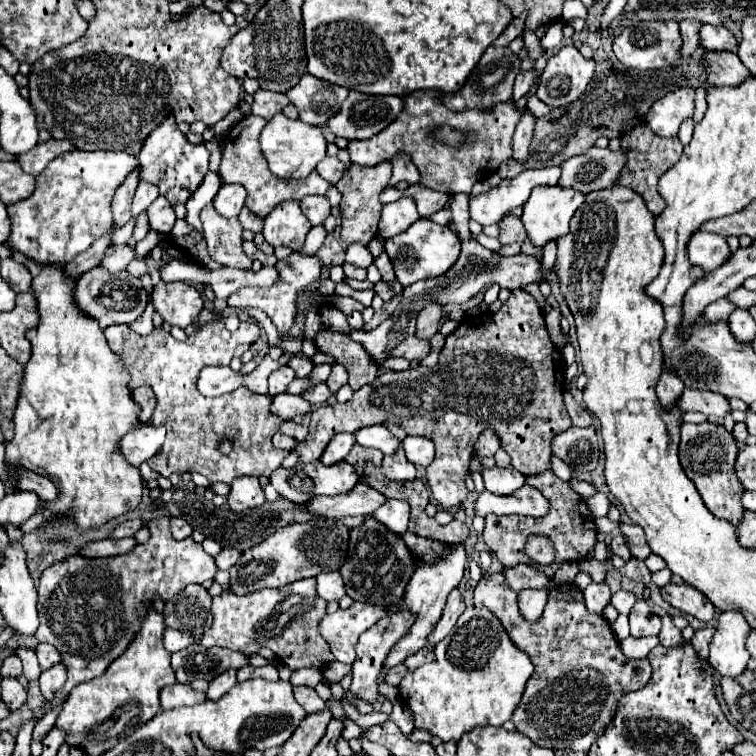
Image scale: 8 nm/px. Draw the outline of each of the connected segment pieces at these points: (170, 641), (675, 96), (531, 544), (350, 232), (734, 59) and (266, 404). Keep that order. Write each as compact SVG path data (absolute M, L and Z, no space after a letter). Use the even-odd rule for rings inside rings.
M165 629L165 633L163 633L163 643L165 643L165 649L169 651L169 653L175 653L175 651L181 651L181 649L185 649L185 647L189 647L191 643L193 643L195 639L189 635L189 633L181 633L181 631L177 631L177 629Z
M683 87L673 93L667 93L659 101L655 101L645 117L647 127L661 137L673 137L679 133L679 127L685 119L693 115L693 99L695 89Z
M541 535L531 537L527 541L527 555L535 563L539 563L539 565L551 565L553 559L555 559L555 551L553 551L549 539L547 537L541 537Z
M379 163L377 167L359 167L359 165L349 165L341 177L341 181L335 185L341 195L341 239L351 245L351 243L361 243L367 245L375 235L377 235L377 223L381 217L381 201L379 195L385 189L387 181L391 177L391 163Z
M705 51L703 55L707 55L707 61L711 63L709 81L707 81L709 85L739 87L741 83L745 83L751 77L751 73L747 71L747 67L743 67L737 53L727 53L727 51L725 53L709 53L709 51Z
M221 321L207 323L185 341L173 339L173 335L163 327L155 327L147 337L143 337L131 331L129 325L107 327L105 337L111 351L123 359L123 365L131 375L129 387L151 387L157 397L157 409L151 423L167 427L167 441L147 463L159 475L169 477L173 473L195 471L205 475L211 483L231 483L242 475L270 477L277 467L281 467L287 451L273 447L271 437L277 433L283 419L271 415L271 397L257 395L245 387L215 399L207 399L197 391L197 377L203 367L229 365L237 345L251 345L257 341L259 327L253 321L241 323L237 331L227 331ZM223 439L233 443L229 455L219 451Z

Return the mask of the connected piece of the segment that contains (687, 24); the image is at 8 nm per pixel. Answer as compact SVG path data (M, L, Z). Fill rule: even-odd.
M685 19L679 25L681 25L681 37L683 37L681 55L683 57L689 57L699 47L699 27L703 23L701 21L695 21L695 19Z

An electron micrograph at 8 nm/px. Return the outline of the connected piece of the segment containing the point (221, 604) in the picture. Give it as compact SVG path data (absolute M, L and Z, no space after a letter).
M301 579L287 587L265 587L251 595L235 595L231 589L223 589L221 595L213 597L213 625L201 637L203 647L227 647L241 651L243 655L257 653L261 647L269 647L287 667L317 667L333 661L331 649L319 635L319 621L325 615L327 601L319 599L315 591L315 579Z

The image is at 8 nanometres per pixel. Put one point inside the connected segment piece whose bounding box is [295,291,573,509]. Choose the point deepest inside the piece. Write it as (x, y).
(500, 370)

